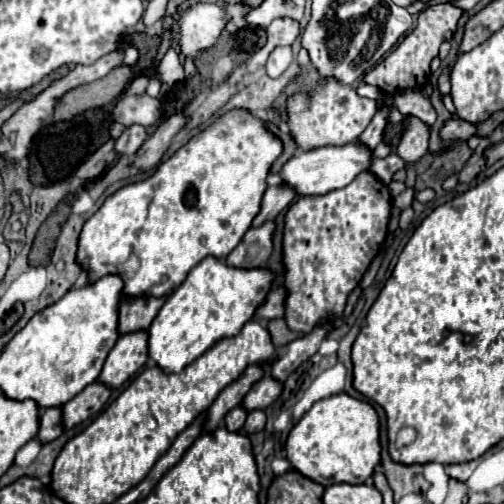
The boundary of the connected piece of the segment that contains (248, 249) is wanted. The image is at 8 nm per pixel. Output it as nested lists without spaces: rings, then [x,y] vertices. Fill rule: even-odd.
[[[266,221],[260,227],[248,229],[240,245],[226,257],[226,263],[232,267],[260,267],[268,261],[272,249],[274,249],[274,231],[276,223]]]

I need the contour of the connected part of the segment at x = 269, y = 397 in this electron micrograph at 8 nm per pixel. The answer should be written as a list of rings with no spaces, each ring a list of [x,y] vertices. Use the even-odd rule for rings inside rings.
[[[270,373],[260,379],[252,389],[250,393],[244,397],[242,405],[248,409],[248,411],[254,411],[254,409],[266,409],[268,405],[272,405],[280,395],[282,395],[282,389],[284,385],[280,381],[276,381]]]

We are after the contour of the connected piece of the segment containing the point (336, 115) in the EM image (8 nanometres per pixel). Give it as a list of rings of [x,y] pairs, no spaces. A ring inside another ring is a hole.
[[[328,79],[322,85],[318,85],[312,97],[298,93],[292,99],[288,99],[288,115],[290,115],[288,125],[300,149],[316,149],[322,145],[344,145],[356,141],[364,133],[376,111],[378,111],[376,101],[358,97],[354,87],[348,85],[342,89],[338,81]]]

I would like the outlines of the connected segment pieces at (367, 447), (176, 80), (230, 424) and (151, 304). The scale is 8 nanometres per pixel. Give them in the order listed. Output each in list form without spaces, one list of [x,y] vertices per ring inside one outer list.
[[[348,393],[316,401],[286,439],[286,457],[294,469],[322,485],[364,483],[380,463],[380,451],[380,417],[376,409],[368,401],[354,399]]]
[[[171,46],[163,59],[160,62],[161,82],[165,82],[170,87],[173,87],[184,81],[184,68],[179,62],[179,58]]]
[[[242,405],[234,407],[234,409],[232,409],[232,411],[228,411],[228,413],[226,413],[226,417],[224,417],[226,429],[230,429],[230,431],[240,431],[240,429],[244,427],[246,417],[248,417],[248,411],[246,411]]]
[[[138,295],[138,297],[128,297],[128,299],[124,299],[124,301],[120,303],[120,325],[118,325],[120,335],[132,333],[132,331],[140,331],[140,329],[148,329],[148,325],[152,325],[156,313],[160,311],[160,305],[164,305],[166,299],[168,299],[168,295],[164,295],[164,297]]]

